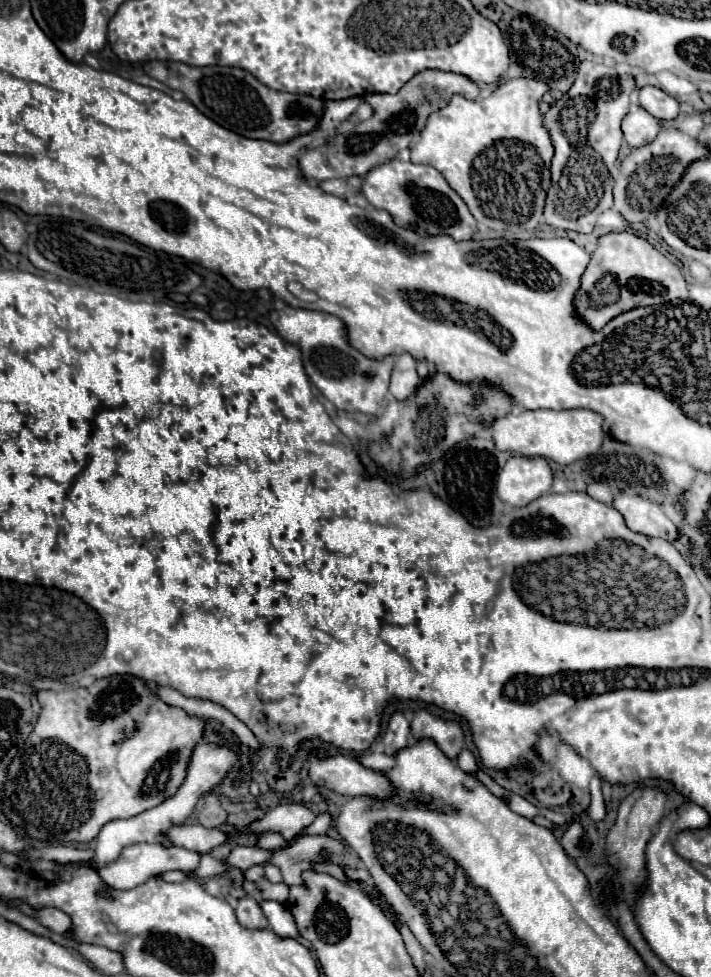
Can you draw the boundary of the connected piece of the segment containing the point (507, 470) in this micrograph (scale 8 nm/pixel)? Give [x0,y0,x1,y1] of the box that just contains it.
[496,457,552,507]

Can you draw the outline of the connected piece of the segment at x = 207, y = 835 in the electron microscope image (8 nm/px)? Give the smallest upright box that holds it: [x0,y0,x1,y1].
[168,825,228,853]

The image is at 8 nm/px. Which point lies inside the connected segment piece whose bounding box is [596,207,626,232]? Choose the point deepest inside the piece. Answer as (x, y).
(615, 222)

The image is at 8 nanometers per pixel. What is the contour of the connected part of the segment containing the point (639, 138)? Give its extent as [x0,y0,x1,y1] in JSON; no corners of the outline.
[622,105,658,147]

